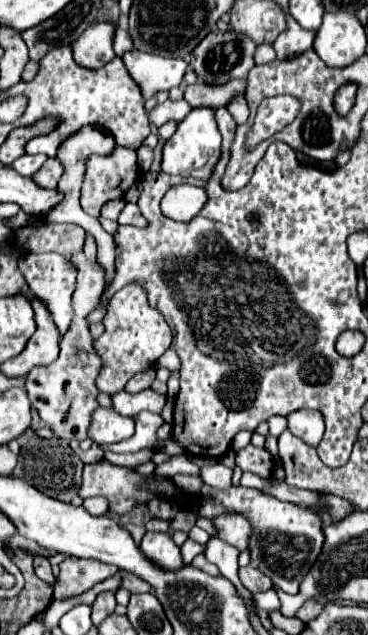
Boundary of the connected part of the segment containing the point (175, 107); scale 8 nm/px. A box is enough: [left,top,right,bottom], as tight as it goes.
[149,101,193,127]

